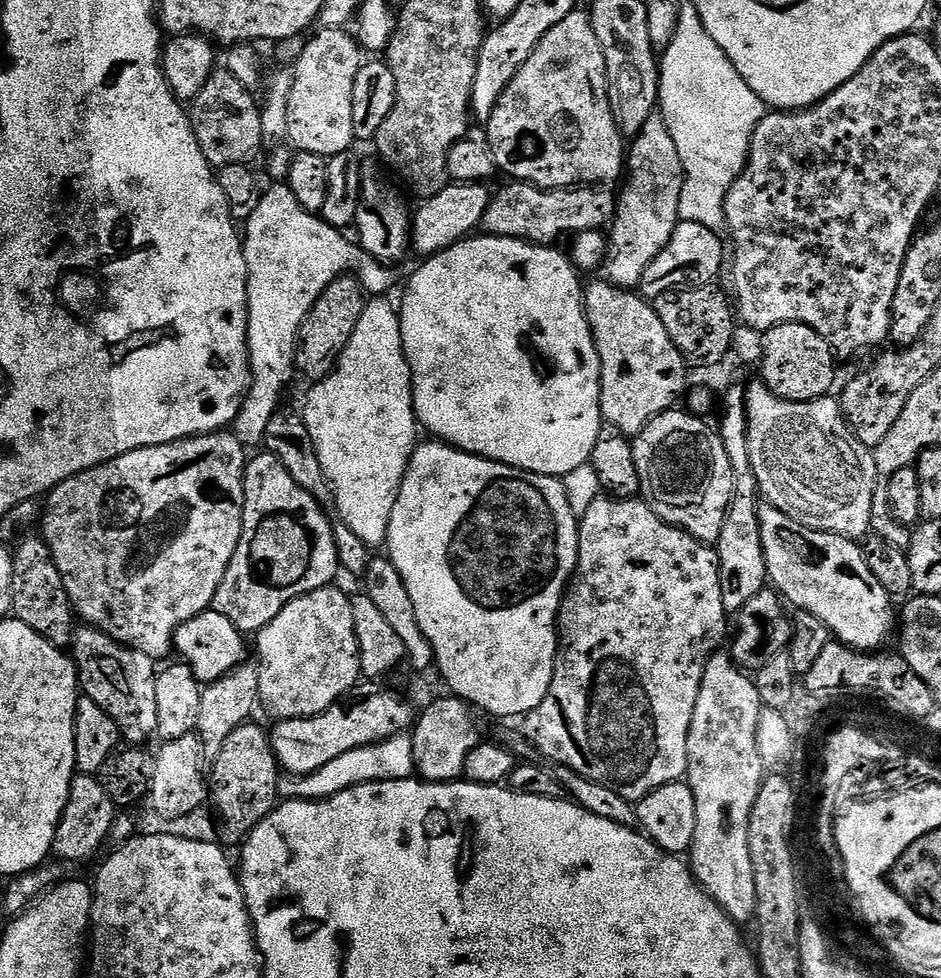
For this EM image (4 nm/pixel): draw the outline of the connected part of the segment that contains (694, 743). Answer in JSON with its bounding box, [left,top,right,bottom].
[686,650,766,926]

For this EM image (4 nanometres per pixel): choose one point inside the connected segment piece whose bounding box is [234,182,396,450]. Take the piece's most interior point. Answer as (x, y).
(290, 255)

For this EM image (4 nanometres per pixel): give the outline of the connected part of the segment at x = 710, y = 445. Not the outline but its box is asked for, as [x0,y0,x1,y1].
[632,410,736,546]

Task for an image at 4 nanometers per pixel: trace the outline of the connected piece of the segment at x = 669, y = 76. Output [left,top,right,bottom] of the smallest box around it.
[659,2,766,233]

